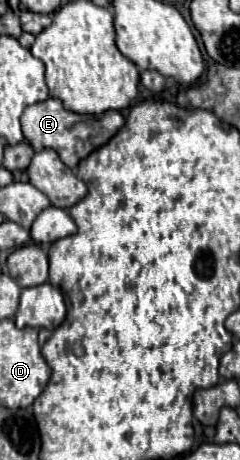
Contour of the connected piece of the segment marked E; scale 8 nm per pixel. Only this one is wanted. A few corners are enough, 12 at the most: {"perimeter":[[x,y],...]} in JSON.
{"perimeter":[[59,99],[27,107],[23,135],[75,169],[107,143],[119,111],[75,115]]}

